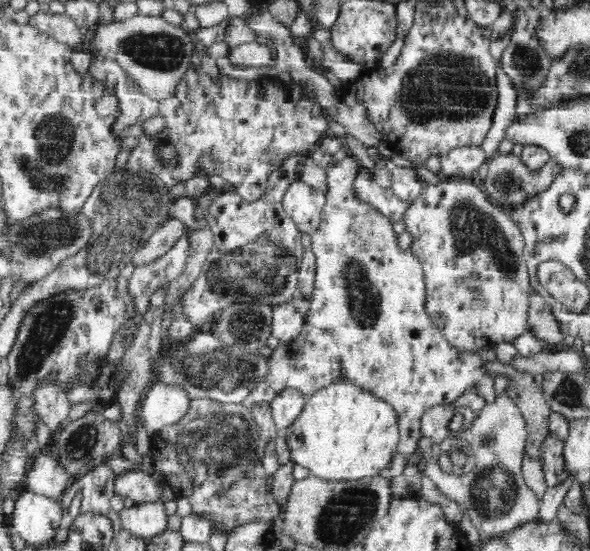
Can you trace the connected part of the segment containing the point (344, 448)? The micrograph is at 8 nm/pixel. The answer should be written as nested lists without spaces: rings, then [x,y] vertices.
[[[340,380],[306,399],[300,416],[284,431],[295,465],[326,481],[355,481],[380,475],[399,448],[396,411],[383,398]]]

